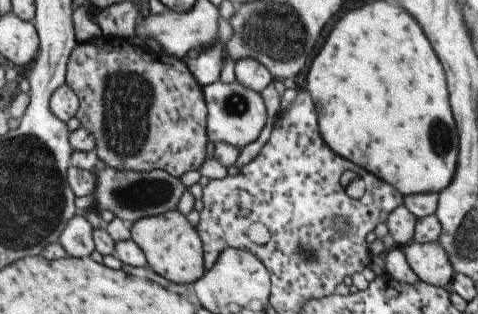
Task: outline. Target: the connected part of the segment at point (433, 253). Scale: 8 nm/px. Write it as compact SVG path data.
M409 242L402 248L408 267L418 280L436 287L449 287L455 273L447 253L437 242Z

